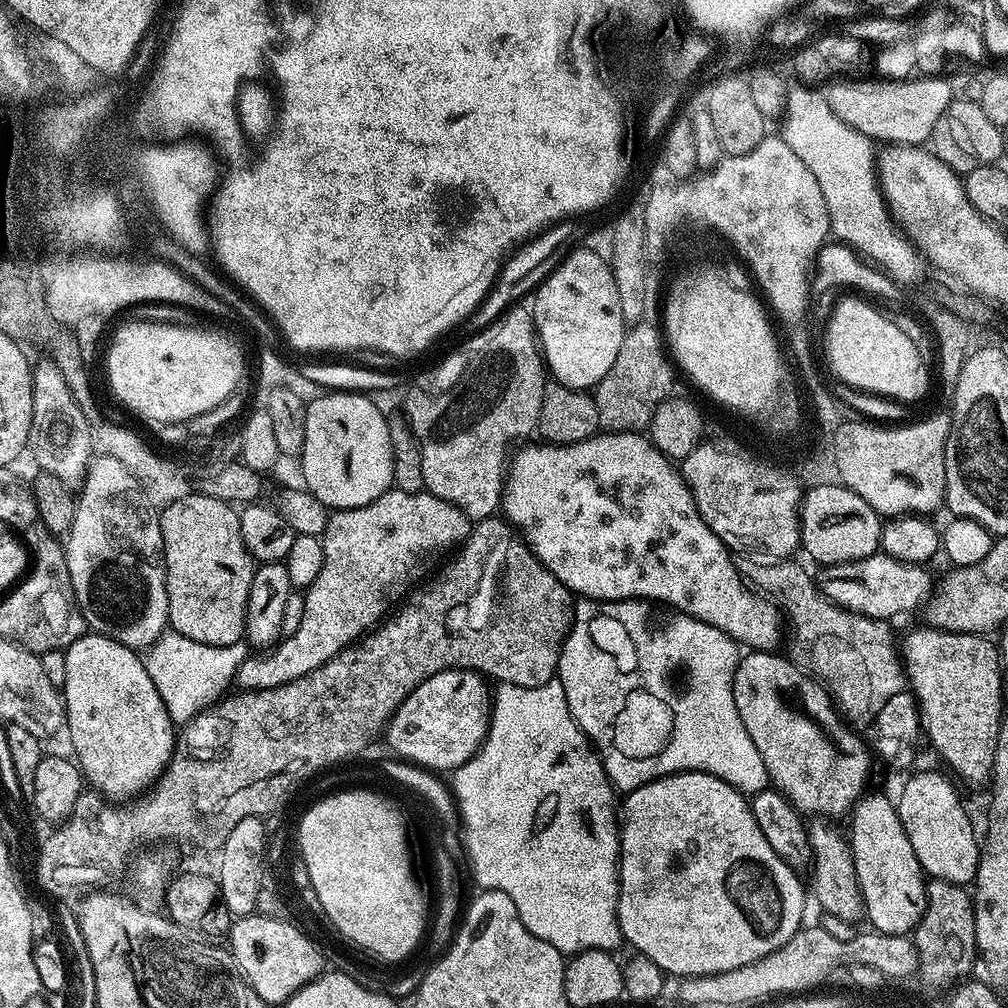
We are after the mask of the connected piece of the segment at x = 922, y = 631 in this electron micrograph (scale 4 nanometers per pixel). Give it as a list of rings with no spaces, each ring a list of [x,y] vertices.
[[[920,626],[917,632],[902,640],[902,654],[910,688],[919,705],[922,732],[936,752],[960,776],[976,776],[980,772],[980,744],[992,746],[998,738],[1003,714],[1003,678],[1000,649],[987,635],[974,632],[942,632],[938,628]]]

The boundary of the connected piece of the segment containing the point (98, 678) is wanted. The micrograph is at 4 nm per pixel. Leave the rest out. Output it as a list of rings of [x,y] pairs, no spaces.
[[[79,636],[64,652],[66,682],[62,689],[64,715],[74,742],[75,761],[80,765],[85,781],[99,795],[112,802],[128,802],[139,792],[147,793],[164,773],[176,746],[177,733],[143,659],[133,649],[105,636]]]

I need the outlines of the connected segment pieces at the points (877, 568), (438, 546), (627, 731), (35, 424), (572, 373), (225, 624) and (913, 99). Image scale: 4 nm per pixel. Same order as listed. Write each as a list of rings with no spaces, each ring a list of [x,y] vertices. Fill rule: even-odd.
[[[877,554],[870,558],[855,560],[849,564],[830,564],[819,569],[820,593],[840,608],[869,616],[875,620],[891,621],[911,608],[919,609],[934,587],[928,577],[927,567],[919,564],[903,564],[894,558]]]
[[[393,487],[366,506],[333,511],[322,533],[322,570],[303,593],[304,609],[298,630],[290,637],[281,639],[267,654],[252,654],[241,660],[236,668],[235,687],[257,692],[260,688],[282,686],[330,662],[330,658],[337,656],[349,644],[356,643],[361,636],[381,623],[394,606],[399,605],[419,585],[416,583],[429,575],[427,572],[432,567],[435,569],[453,549],[463,544],[472,533],[472,525],[473,521],[462,510],[458,510],[458,506],[433,496],[427,490],[403,492]]]
[[[616,600],[616,608],[612,608],[612,612],[624,624],[628,624],[628,630],[638,640],[638,646],[652,644],[654,652],[658,646],[660,676],[654,674],[650,678],[654,678],[654,682],[660,682],[660,678],[664,678],[662,684],[654,684],[662,686],[660,690],[636,690],[636,686],[624,686],[624,680],[618,680],[616,664],[602,666],[600,678],[596,670],[602,658],[598,660],[598,652],[590,642],[588,628],[578,630],[578,636],[574,640],[569,636],[565,638],[556,670],[562,690],[566,690],[566,702],[570,706],[570,714],[576,719],[576,725],[594,745],[600,761],[604,763],[608,781],[621,793],[627,794],[638,786],[646,786],[646,782],[654,782],[676,772],[705,772],[714,774],[714,778],[722,778],[722,782],[734,786],[734,790],[749,798],[757,796],[769,787],[770,781],[766,774],[766,766],[762,763],[762,754],[758,754],[758,746],[754,746],[750,734],[746,734],[746,726],[742,726],[742,718],[738,718],[738,706],[734,706],[732,687],[736,667],[740,664],[742,655],[741,645],[730,639],[722,630],[687,616],[684,612],[660,610],[660,613],[656,613],[652,612],[652,608],[651,603],[642,600],[624,600],[624,606],[620,606],[620,600]],[[604,680],[610,680],[612,688],[610,692],[600,692],[598,696],[602,698],[576,700],[576,692],[584,692],[590,688],[596,692],[604,690]]]
[[[44,358],[32,370],[32,421],[27,447],[36,459],[37,469],[56,476],[58,482],[67,488],[79,489],[94,459],[92,434],[85,415],[66,384],[63,371],[51,359]]]
[[[577,248],[577,252],[569,256],[567,253],[538,285],[531,297],[530,311],[551,379],[567,388],[592,390],[606,378],[606,370],[614,366],[614,358],[622,350],[626,325],[612,266],[588,248]]]
[[[189,494],[161,509],[159,517],[164,543],[163,562],[171,631],[215,648],[241,643],[244,640],[250,582],[254,578],[257,565],[242,542],[239,511],[229,501],[220,500],[217,495]]]
[[[913,78],[909,80],[844,80],[841,84],[832,84],[826,88],[830,110],[838,116],[846,126],[854,126],[854,130],[865,134],[871,133],[875,126],[875,116],[892,116],[893,144],[923,145],[931,141],[934,122],[942,118],[954,97],[947,79]]]

